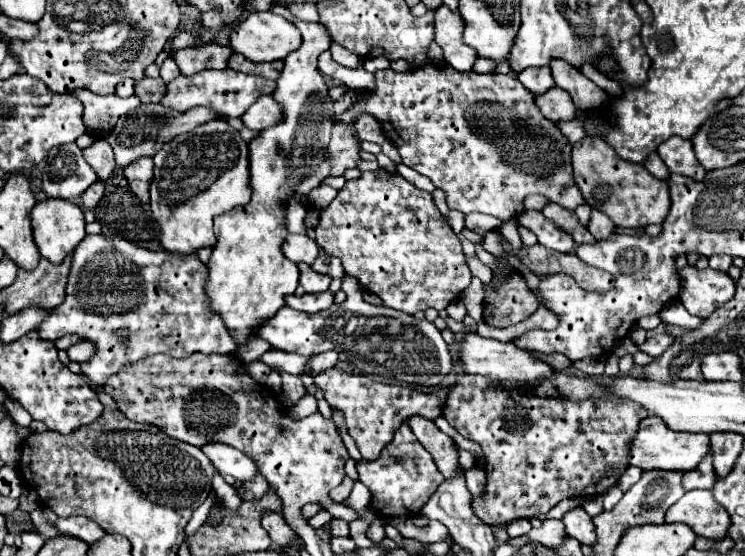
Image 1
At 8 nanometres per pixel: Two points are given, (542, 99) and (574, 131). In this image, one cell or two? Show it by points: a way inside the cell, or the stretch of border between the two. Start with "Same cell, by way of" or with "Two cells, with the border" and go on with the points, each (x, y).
Two cells, with the border (556, 123), (573, 121), (579, 117)

